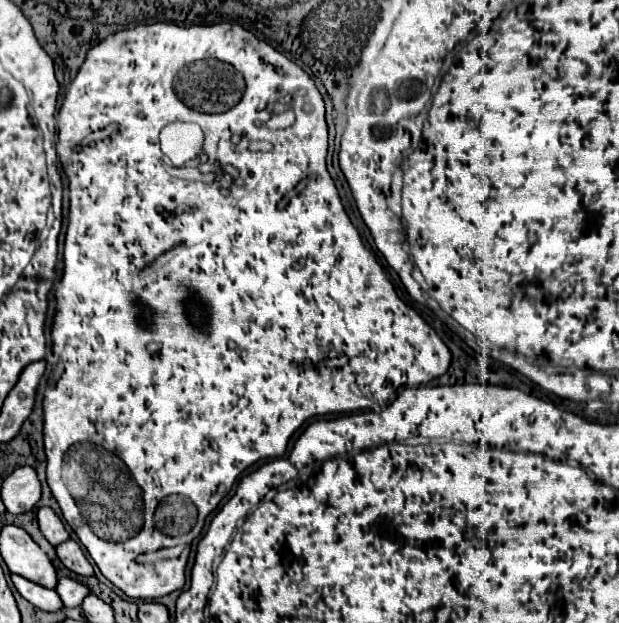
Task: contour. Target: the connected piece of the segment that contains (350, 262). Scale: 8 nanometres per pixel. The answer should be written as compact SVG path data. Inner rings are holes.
M156 22L150 26L136 26L132 30L122 30L108 36L104 42L94 46L84 64L78 70L78 76L68 86L64 96L64 104L58 114L58 156L64 166L64 172L70 180L70 224L66 230L64 242L64 276L56 290L56 316L52 326L52 378L48 380L48 388L44 392L44 446L48 456L48 484L52 488L54 498L58 500L64 520L72 526L78 534L82 546L86 546L88 554L100 568L100 572L118 586L128 598L134 600L154 600L166 596L174 590L182 590L186 576L186 560L190 552L192 540L200 534L206 516L220 504L226 492L232 488L236 478L250 468L256 460L282 456L286 452L288 440L292 432L310 420L312 416L322 414L346 414L354 410L374 410L380 412L388 402L390 396L398 392L402 386L420 386L438 376L442 376L450 366L450 350L440 340L440 336L424 322L421 314L415 308L402 302L394 290L392 282L386 278L384 270L378 264L374 254L364 248L358 230L352 226L338 190L326 170L326 152L328 152L328 128L324 122L324 102L314 84L314 80L286 56L276 52L270 44L258 40L252 32L244 30L236 22L218 22L212 24L193 24L190 28ZM304 106L310 106L304 112ZM294 110L296 124L284 130L266 130L256 128L256 120L268 120L276 112ZM168 122L196 122L204 132L204 154L208 160L218 164L230 164L236 168L236 176L230 180L226 178L224 188L214 188L202 182L180 180L168 174L166 162L168 158L160 150L158 134ZM274 144L274 150L264 152L260 146ZM190 292L194 298L204 304L210 312L208 326L194 328L184 312L184 300L188 300ZM150 314L152 326L144 328L140 324L140 316ZM154 342L160 344L160 354L154 356L146 350L146 346ZM228 342L236 342L236 348L230 348ZM342 354L348 356L344 364ZM78 442L102 442L102 446L120 456L128 470L132 472L134 480L140 484L146 510L144 510L144 526L142 530L126 542L116 544L114 540L100 540L82 518L76 500L72 500L68 488L62 482L62 460L64 452ZM188 506L196 506L196 520L186 530L188 520ZM184 546L178 558L170 560L154 560L152 556L162 548Z

